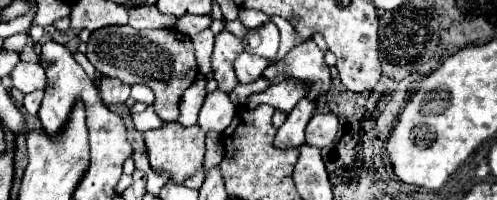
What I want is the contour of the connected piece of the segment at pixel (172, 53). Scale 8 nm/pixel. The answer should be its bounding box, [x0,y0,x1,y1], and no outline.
[86,25,198,121]

